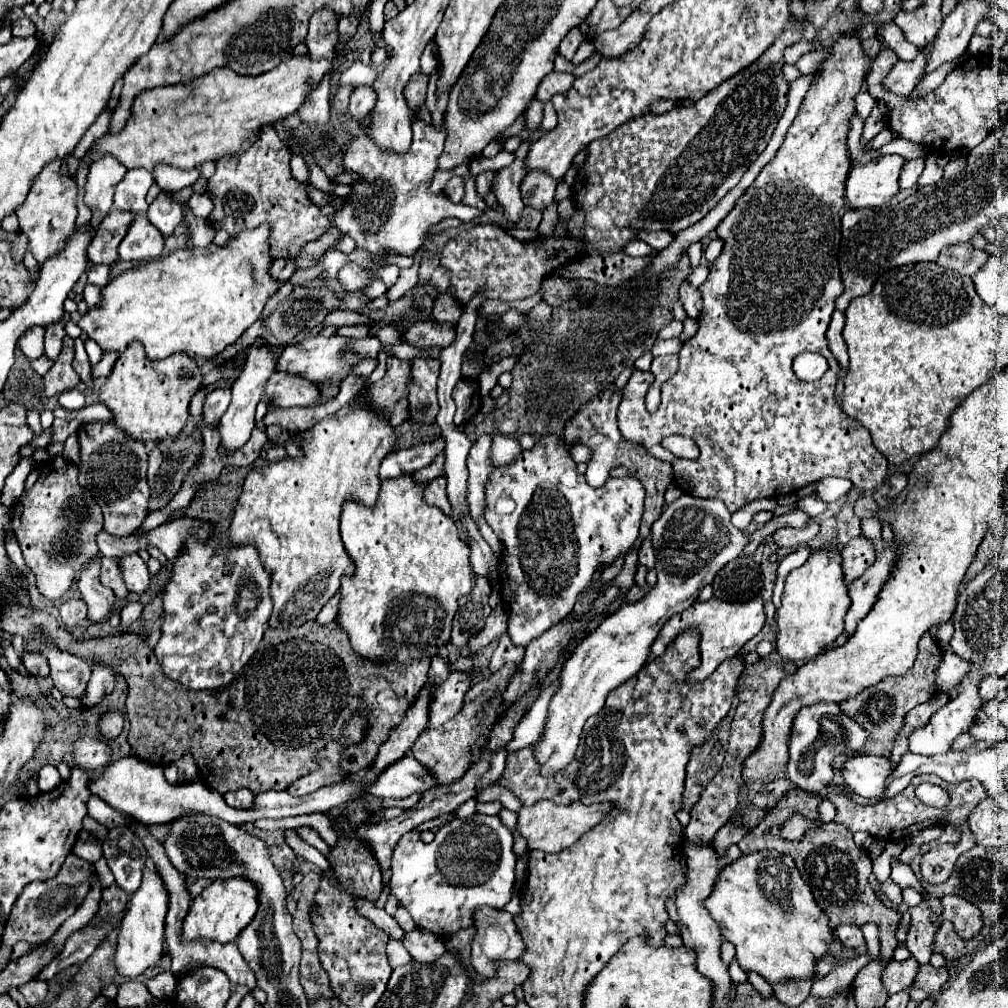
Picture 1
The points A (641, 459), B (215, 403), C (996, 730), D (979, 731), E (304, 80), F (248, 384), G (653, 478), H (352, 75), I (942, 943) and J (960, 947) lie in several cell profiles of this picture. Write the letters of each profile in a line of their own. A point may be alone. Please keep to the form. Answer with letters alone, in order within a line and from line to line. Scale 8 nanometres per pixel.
A G
B
C D
E
F
H
I J

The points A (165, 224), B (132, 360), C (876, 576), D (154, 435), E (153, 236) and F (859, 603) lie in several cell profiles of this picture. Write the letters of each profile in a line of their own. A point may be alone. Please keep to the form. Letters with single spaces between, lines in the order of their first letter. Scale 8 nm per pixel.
A
B D
C F
E

